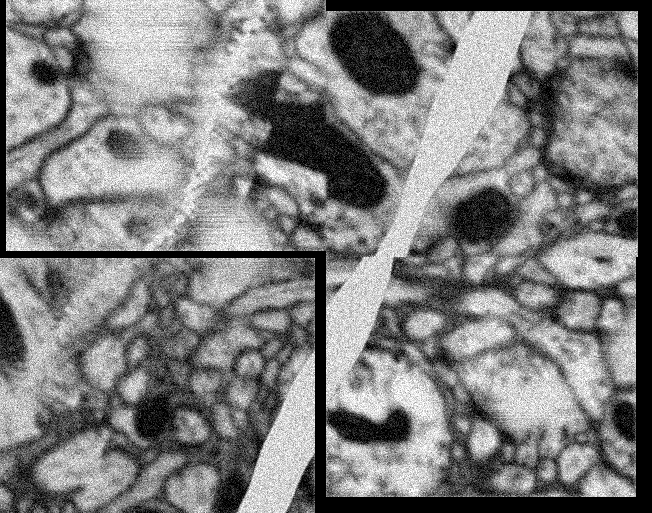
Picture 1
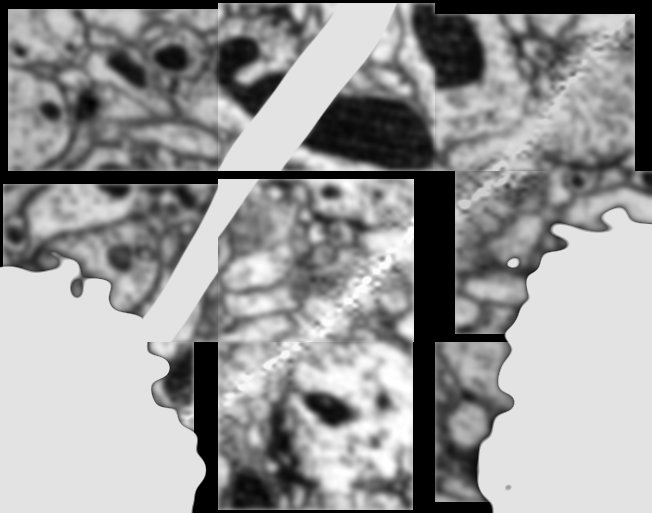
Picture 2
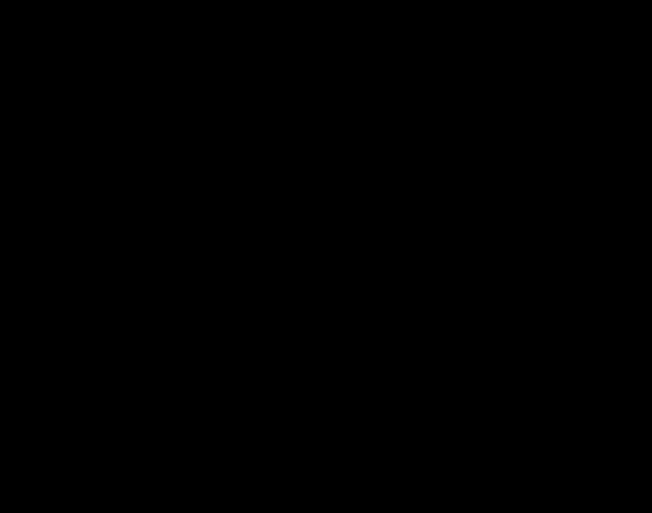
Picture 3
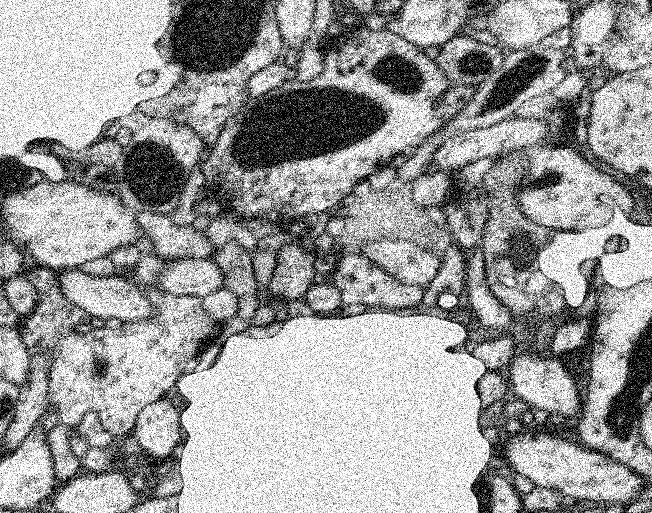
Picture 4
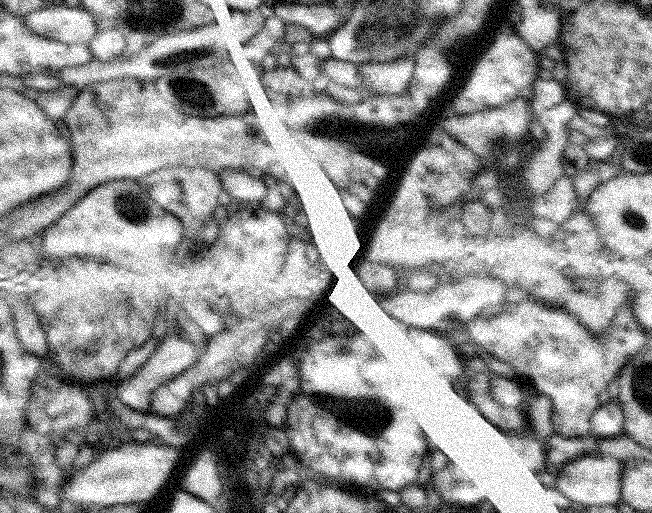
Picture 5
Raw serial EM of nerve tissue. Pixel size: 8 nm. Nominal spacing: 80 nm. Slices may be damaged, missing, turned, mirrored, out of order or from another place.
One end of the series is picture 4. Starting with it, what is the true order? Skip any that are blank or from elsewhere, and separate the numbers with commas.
4, 2, 1, 5

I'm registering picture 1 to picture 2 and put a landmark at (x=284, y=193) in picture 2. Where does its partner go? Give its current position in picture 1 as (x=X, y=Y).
(x=262, y=196)

